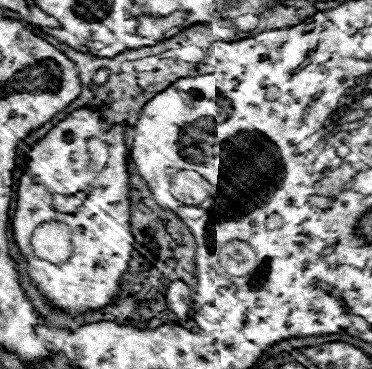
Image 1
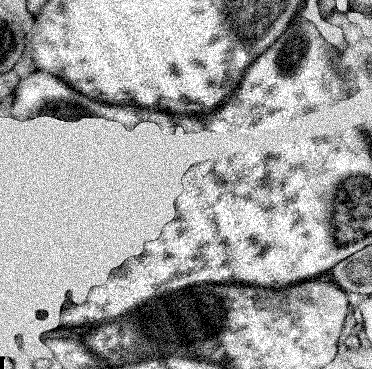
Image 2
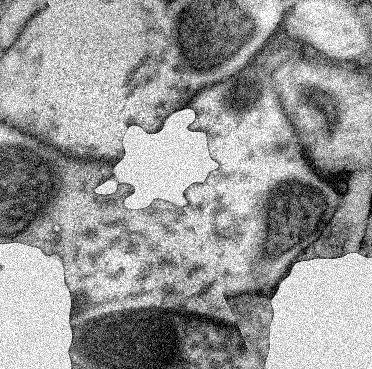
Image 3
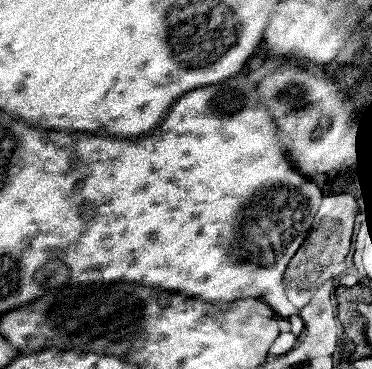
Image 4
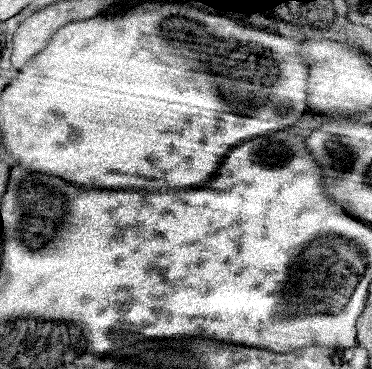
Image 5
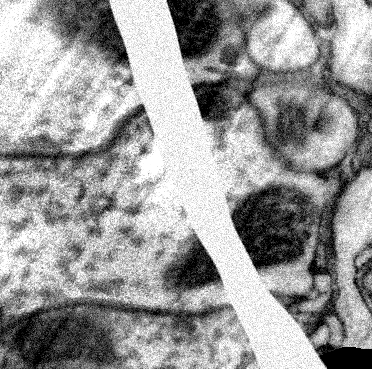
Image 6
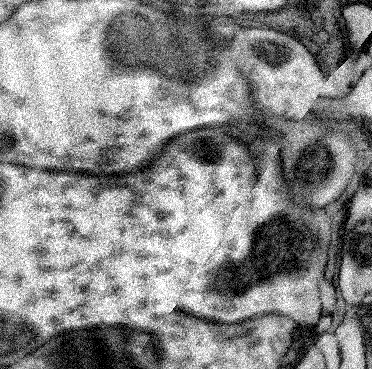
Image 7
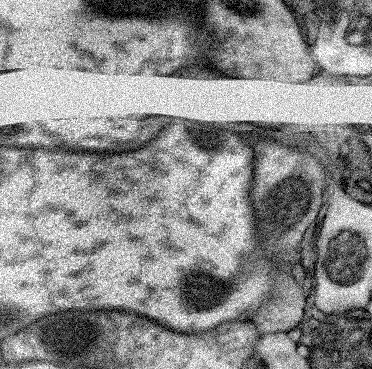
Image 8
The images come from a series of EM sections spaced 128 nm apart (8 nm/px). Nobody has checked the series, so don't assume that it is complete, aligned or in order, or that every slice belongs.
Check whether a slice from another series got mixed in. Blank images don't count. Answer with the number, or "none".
1

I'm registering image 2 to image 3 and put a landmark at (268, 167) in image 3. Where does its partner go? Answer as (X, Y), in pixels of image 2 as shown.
(318, 164)

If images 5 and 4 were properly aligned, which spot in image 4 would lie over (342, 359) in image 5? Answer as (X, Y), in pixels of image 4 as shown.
(270, 316)

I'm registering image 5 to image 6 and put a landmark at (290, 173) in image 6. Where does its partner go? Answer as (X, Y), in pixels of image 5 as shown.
(333, 227)

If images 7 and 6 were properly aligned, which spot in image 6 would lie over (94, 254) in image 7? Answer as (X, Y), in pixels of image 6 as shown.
(57, 235)

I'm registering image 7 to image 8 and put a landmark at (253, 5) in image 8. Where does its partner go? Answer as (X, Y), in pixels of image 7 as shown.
(266, 50)

